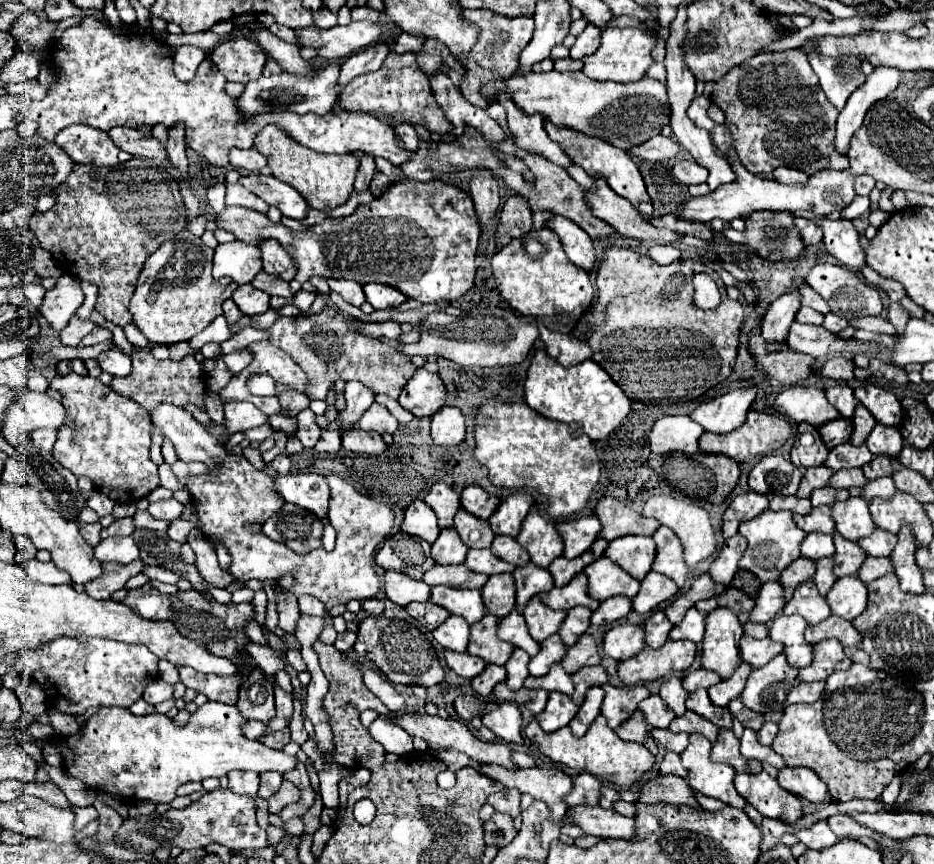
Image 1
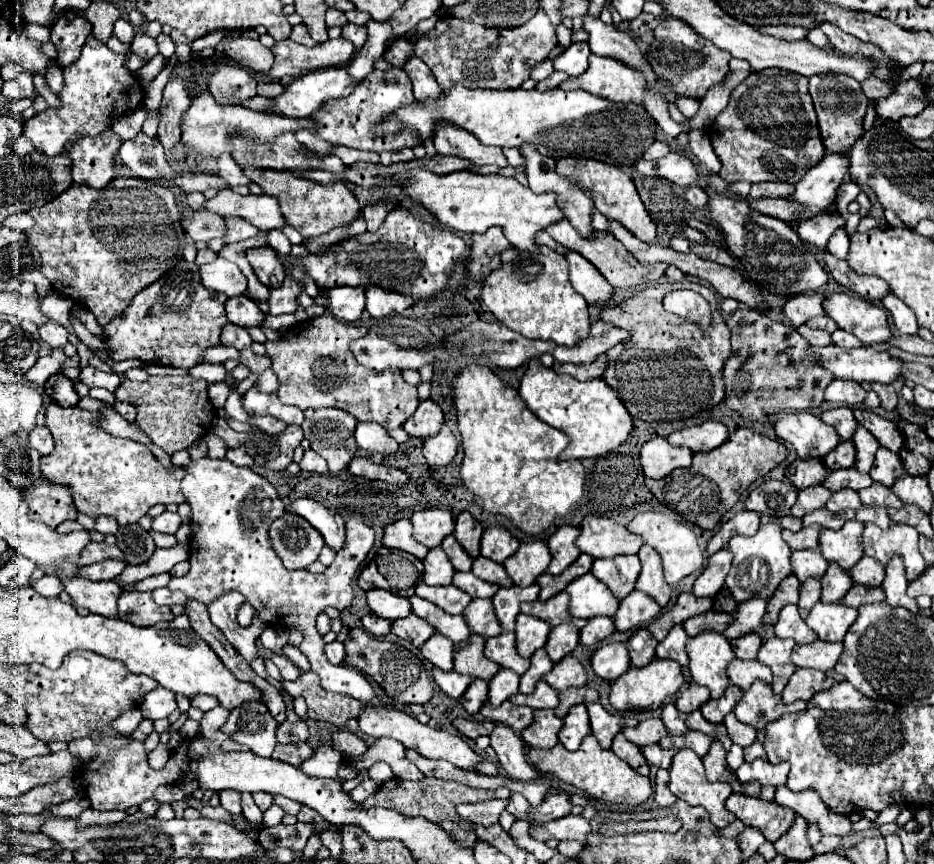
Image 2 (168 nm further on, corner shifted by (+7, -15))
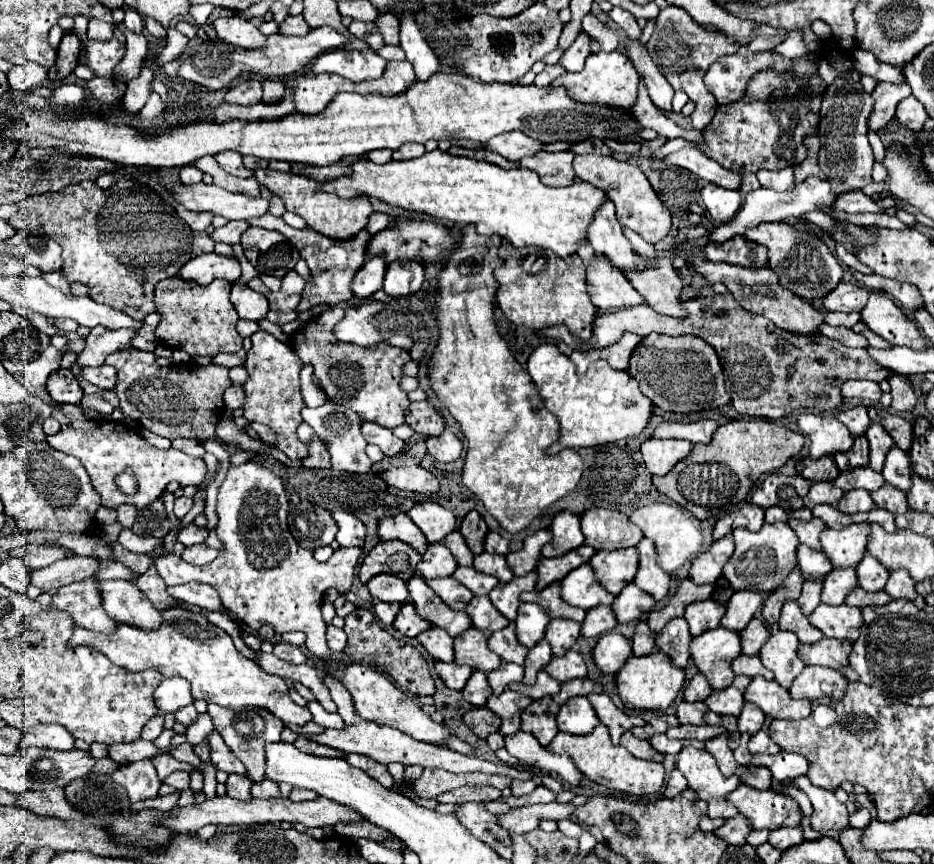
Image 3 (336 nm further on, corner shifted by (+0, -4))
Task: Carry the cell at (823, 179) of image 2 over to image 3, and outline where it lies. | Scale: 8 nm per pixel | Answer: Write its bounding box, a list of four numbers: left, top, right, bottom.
[707,177,835,243]

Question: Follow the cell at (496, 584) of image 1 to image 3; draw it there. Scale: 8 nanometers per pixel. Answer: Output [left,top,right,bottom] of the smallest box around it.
[465,597,509,633]

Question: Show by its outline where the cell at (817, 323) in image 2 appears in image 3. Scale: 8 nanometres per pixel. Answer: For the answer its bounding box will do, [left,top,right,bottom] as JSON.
[825,313,861,327]

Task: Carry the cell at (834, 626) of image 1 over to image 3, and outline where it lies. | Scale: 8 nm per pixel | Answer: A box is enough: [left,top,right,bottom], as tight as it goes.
[797,637,853,671]

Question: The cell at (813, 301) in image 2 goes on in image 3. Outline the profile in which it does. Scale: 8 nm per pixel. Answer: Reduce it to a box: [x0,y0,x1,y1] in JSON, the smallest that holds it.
[823,283,869,311]

